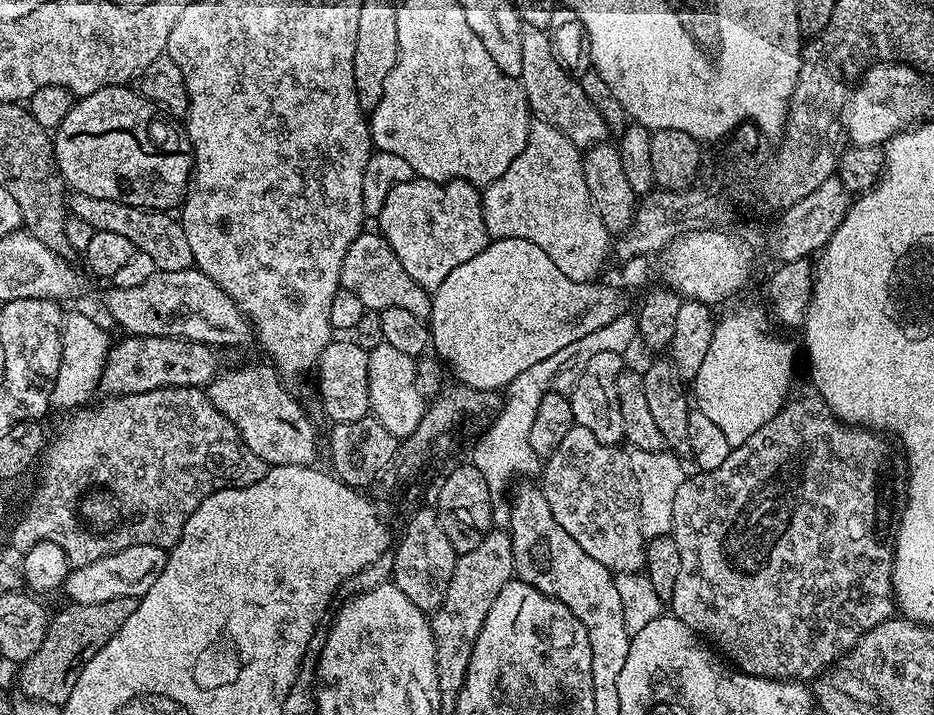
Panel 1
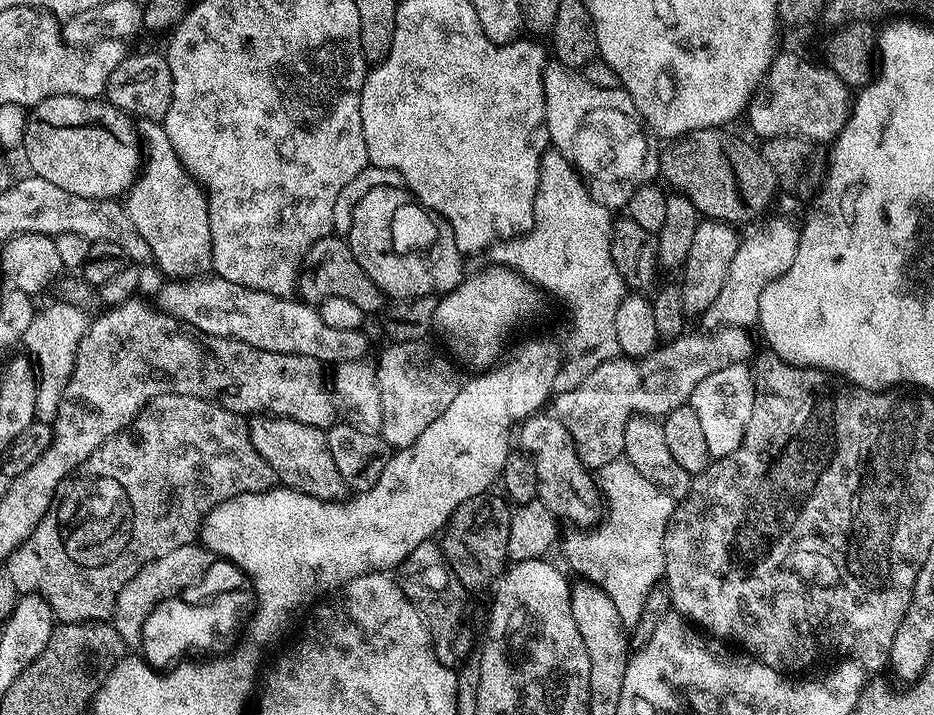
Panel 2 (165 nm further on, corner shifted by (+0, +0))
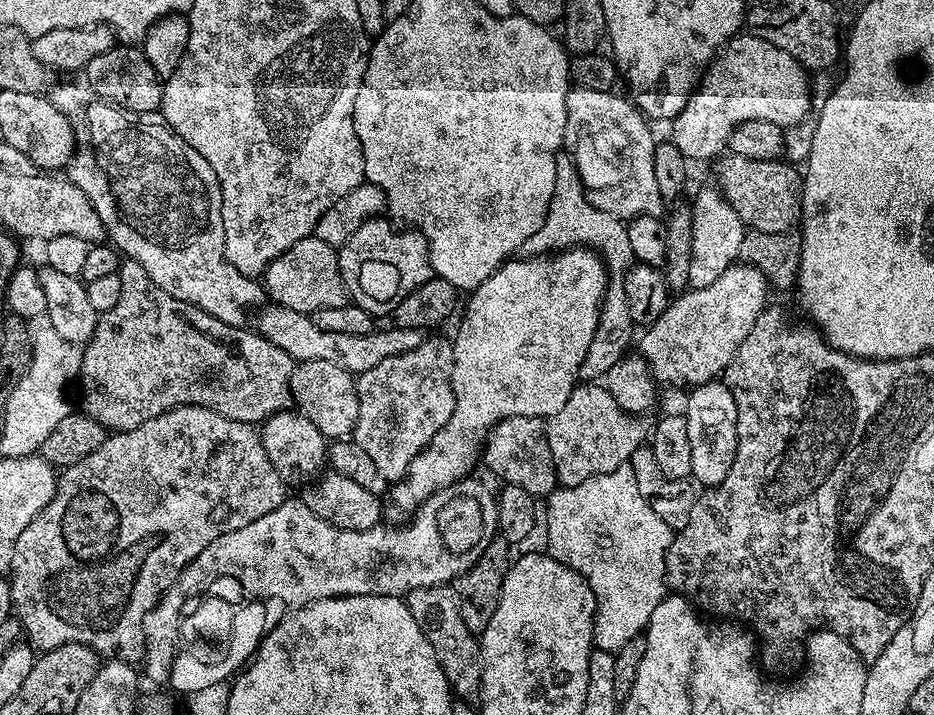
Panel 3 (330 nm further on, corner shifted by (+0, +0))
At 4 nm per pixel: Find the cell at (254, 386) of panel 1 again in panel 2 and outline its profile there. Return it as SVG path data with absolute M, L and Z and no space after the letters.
M256 414L251 417L250 431L252 441L270 462L270 466L281 477L289 476L287 487L317 496L320 500L333 500L345 491L346 485L334 466L334 458L330 458L330 446L323 428L315 428L291 418L277 418L272 414Z

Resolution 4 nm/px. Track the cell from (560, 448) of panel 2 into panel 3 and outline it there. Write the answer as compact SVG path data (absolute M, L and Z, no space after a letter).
M507 416L499 420L482 445L482 464L501 476L504 484L522 486L522 490L537 498L547 498L558 487L546 424L539 416Z

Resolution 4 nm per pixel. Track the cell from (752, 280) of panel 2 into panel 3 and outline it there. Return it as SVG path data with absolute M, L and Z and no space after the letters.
M737 262L718 278L718 282L710 282L705 288L692 288L679 293L680 296L671 301L667 310L658 319L651 321L640 340L639 353L648 362L651 375L657 381L668 386L695 386L698 384L711 384L716 376L725 371L729 362L734 358L738 346L750 334L752 327L758 322L766 305L769 303L768 292L770 285L763 274L752 264Z

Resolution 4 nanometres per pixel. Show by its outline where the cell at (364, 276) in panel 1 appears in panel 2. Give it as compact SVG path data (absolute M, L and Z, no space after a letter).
M336 234L323 236L309 250L302 264L298 290L303 299L308 302L319 302L326 298L350 298L350 302L354 302L354 306L358 306L358 310L362 310L365 314L376 311L379 313L386 304L384 293L370 278L370 274L366 274L362 266L358 266L347 239Z

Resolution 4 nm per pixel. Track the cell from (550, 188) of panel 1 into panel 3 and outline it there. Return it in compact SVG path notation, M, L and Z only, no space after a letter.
M561 154L556 157L556 185L544 224L538 230L538 234L534 234L527 240L523 251L528 254L551 254L566 248L581 246L595 250L604 261L609 273L616 277L609 279L608 290L604 294L604 304L600 307L600 325L589 350L592 354L592 364L596 364L596 368L604 368L604 364L611 364L614 367L612 360L617 363L620 360L616 357L616 352L625 355L626 344L608 344L608 340L624 336L627 328L633 327L634 324L626 302L624 281L620 279L633 259L630 250L630 234L625 221L598 210L588 201L588 192L584 183L580 181L571 155Z

